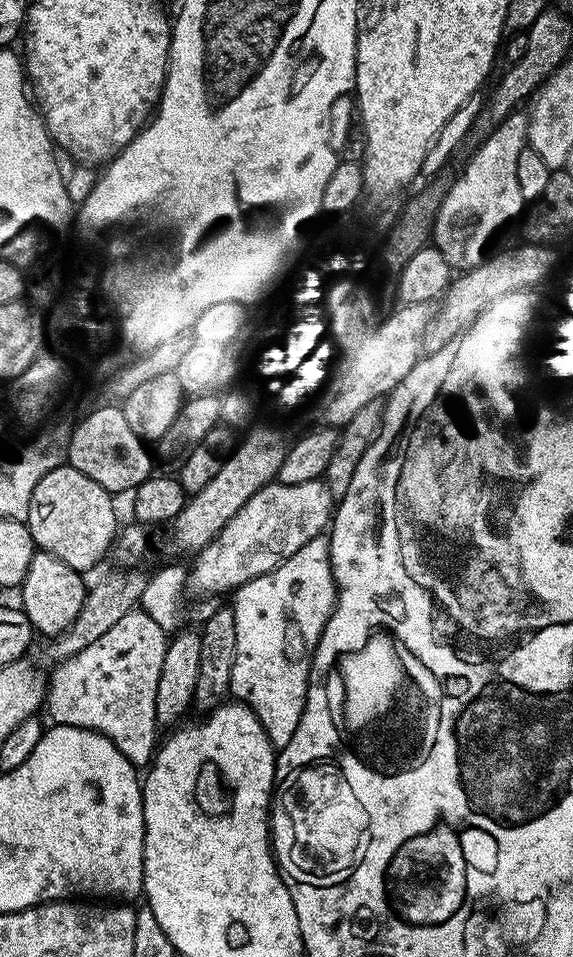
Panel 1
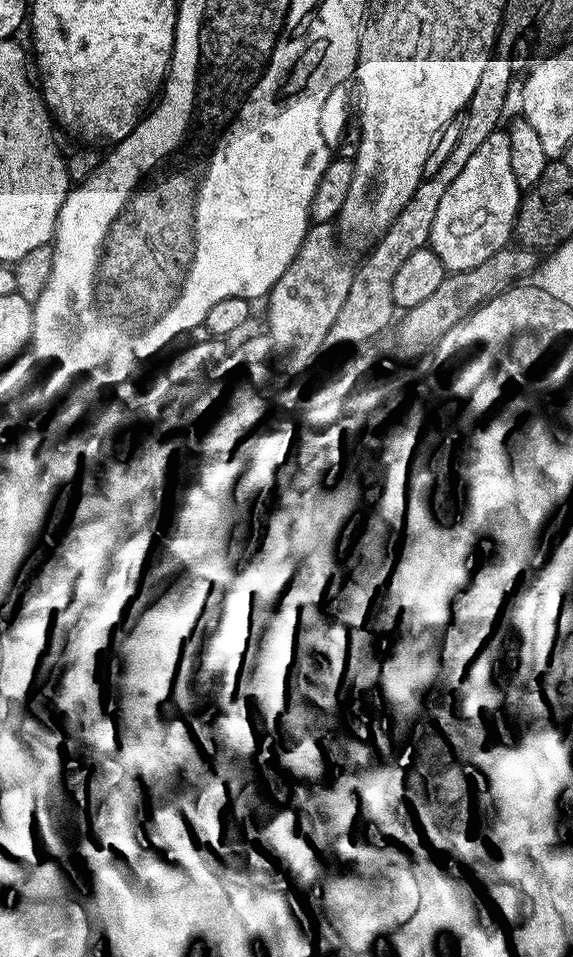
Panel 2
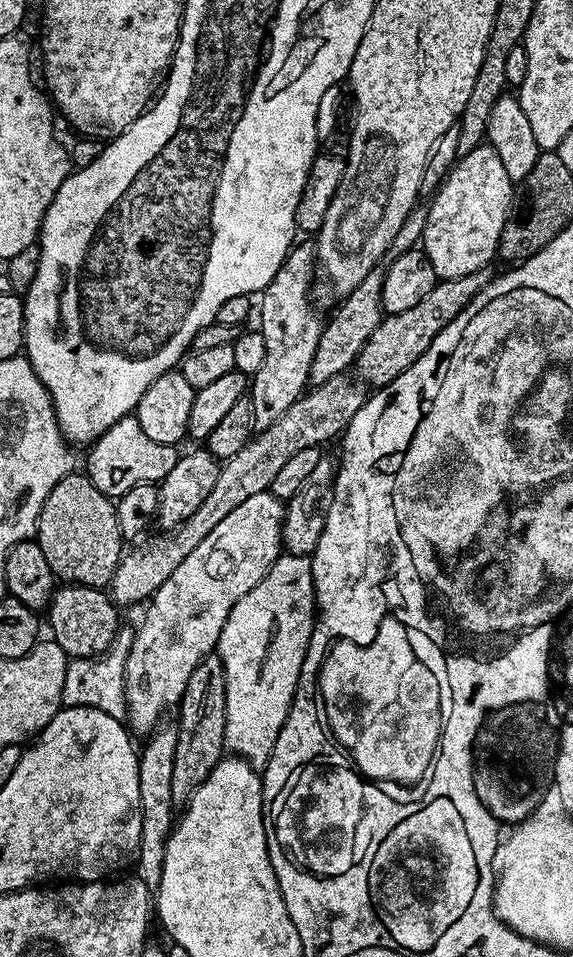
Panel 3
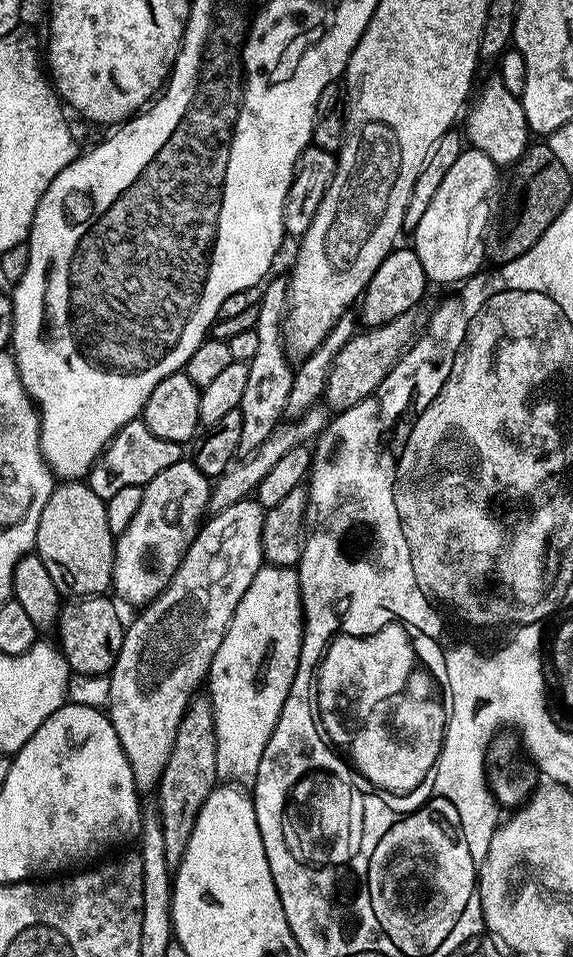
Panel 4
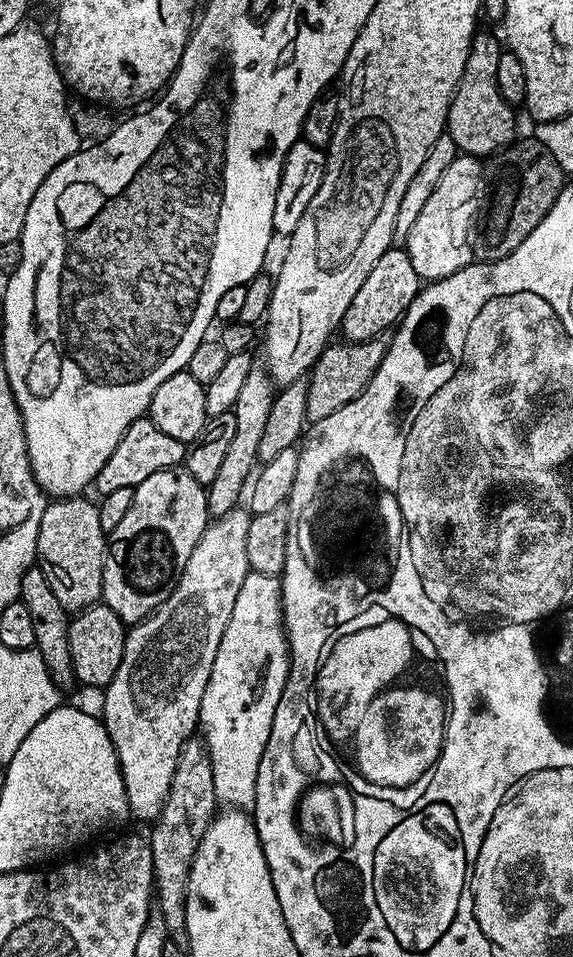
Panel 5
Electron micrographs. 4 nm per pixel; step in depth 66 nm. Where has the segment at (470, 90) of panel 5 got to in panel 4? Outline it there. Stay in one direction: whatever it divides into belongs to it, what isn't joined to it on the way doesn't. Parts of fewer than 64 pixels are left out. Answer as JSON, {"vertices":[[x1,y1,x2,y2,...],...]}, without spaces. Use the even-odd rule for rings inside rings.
{"vertices":[[492,74,492,77,485,82,484,89,479,92,480,89,475,93,466,112,465,139,471,147,480,149,487,154,497,164,497,167,511,167,524,156,532,136,528,129,524,108,520,105,520,98,510,94,510,90,506,90,506,86,502,86,502,78,499,74]]}

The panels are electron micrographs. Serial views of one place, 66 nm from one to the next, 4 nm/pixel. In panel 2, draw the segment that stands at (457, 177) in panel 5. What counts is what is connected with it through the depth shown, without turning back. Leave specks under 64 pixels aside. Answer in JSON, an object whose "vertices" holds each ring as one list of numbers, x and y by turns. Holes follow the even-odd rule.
{"vertices":[[495,130,486,138,486,142,482,142,482,146,478,146,478,150,474,150,462,174,454,178,442,202,438,202,434,230,430,230,428,239,432,252,438,254,442,266,449,273,474,270,474,266,482,266,486,258,509,247,521,199,522,187,511,169,509,133]]}

